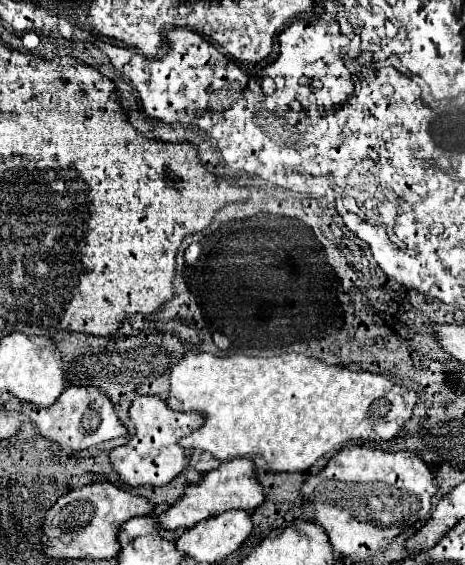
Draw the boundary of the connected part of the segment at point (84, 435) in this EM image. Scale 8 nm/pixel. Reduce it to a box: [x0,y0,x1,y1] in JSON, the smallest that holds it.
[19,386,127,450]

